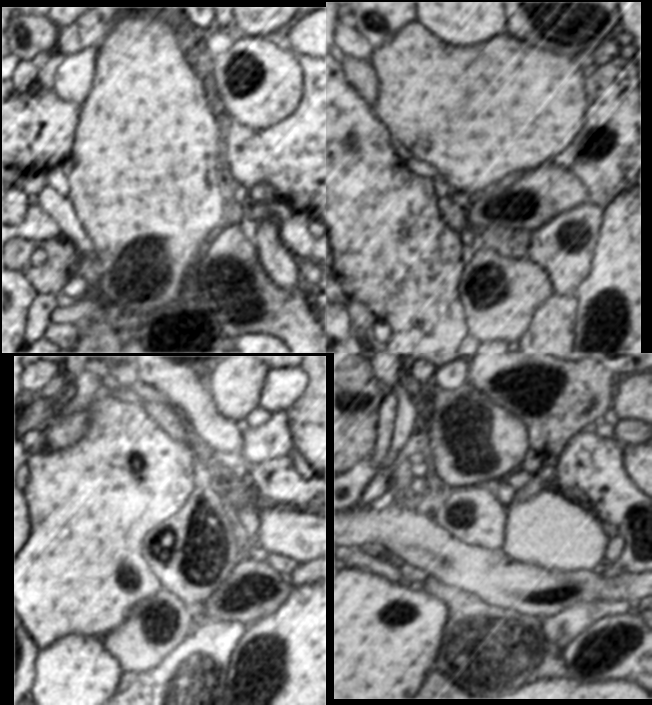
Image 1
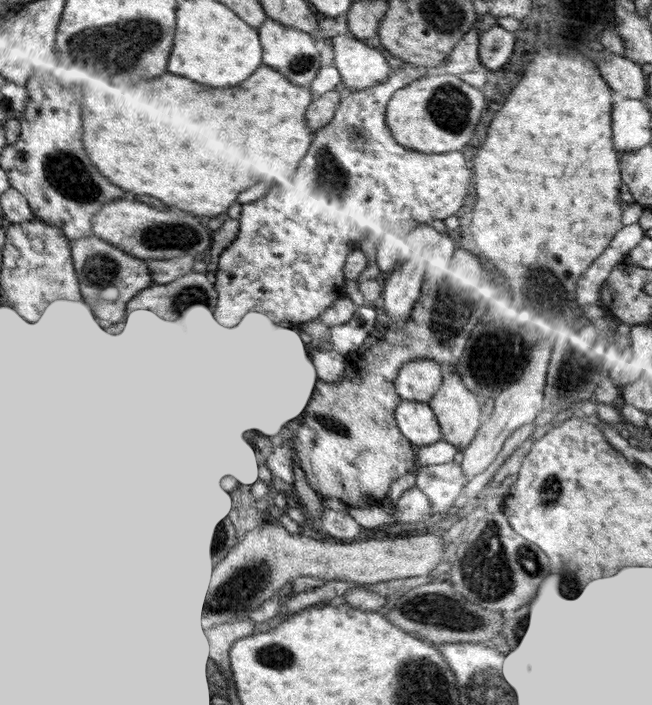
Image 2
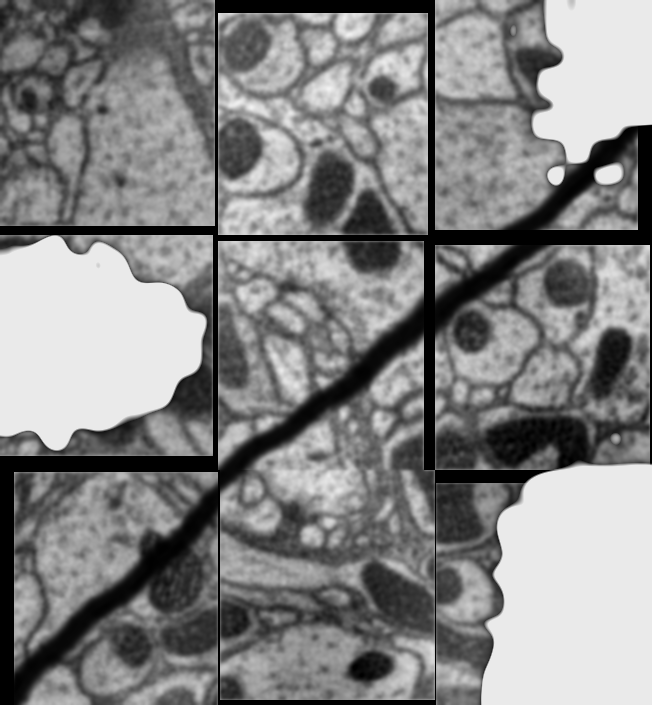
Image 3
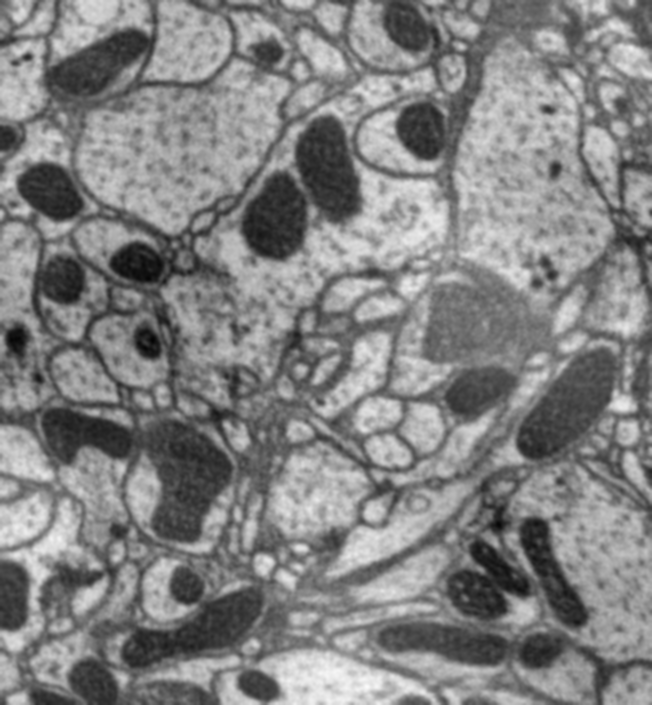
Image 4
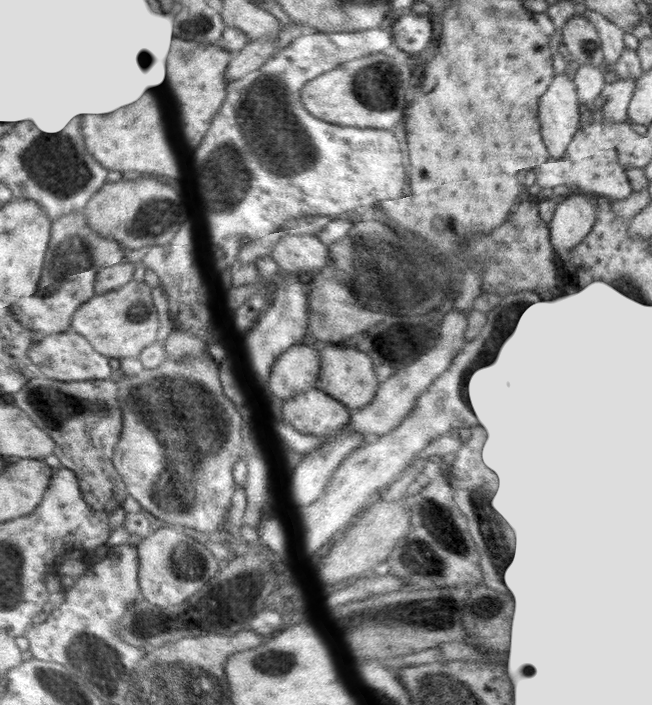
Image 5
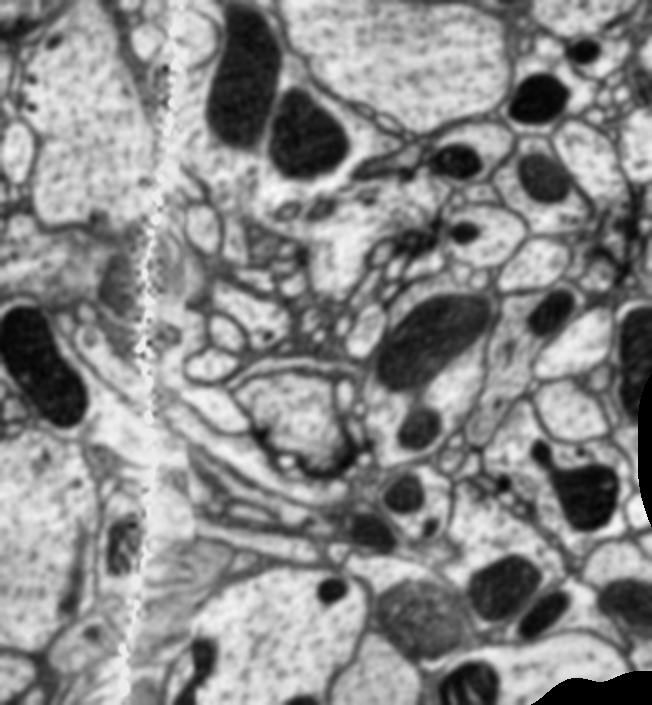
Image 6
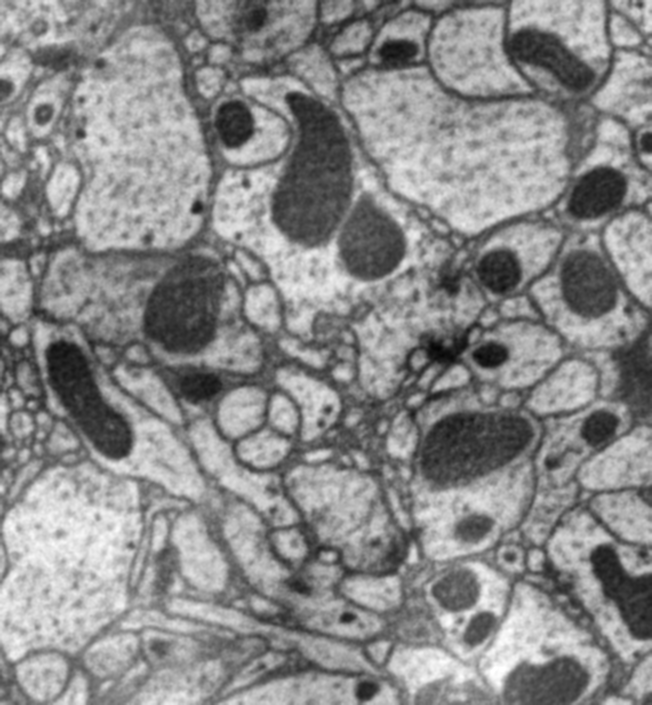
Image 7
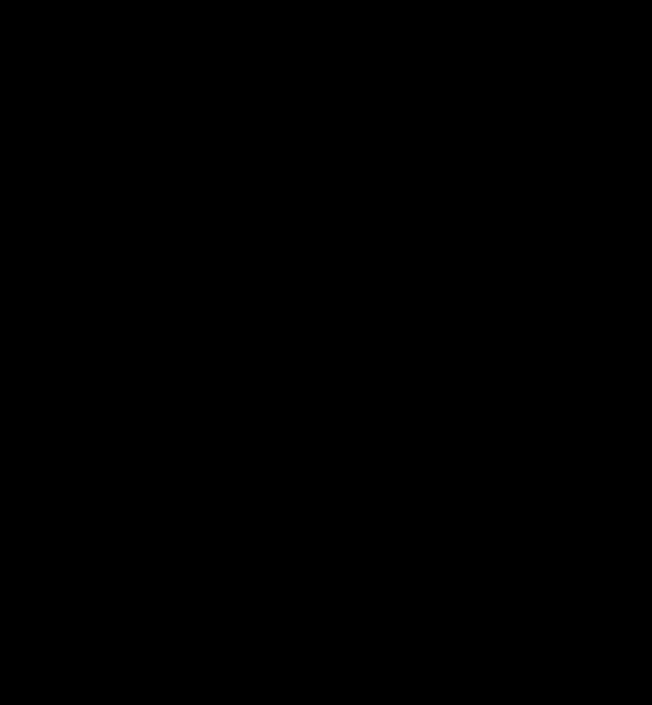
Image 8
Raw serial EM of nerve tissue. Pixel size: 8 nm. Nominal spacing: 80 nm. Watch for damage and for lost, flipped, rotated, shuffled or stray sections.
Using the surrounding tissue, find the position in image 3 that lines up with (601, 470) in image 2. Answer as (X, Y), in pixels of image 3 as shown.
(93, 522)

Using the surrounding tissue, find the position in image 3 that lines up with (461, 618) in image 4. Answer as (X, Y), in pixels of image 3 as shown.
(189, 606)

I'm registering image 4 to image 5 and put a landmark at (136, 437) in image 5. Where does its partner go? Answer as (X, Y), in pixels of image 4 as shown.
(140, 470)

